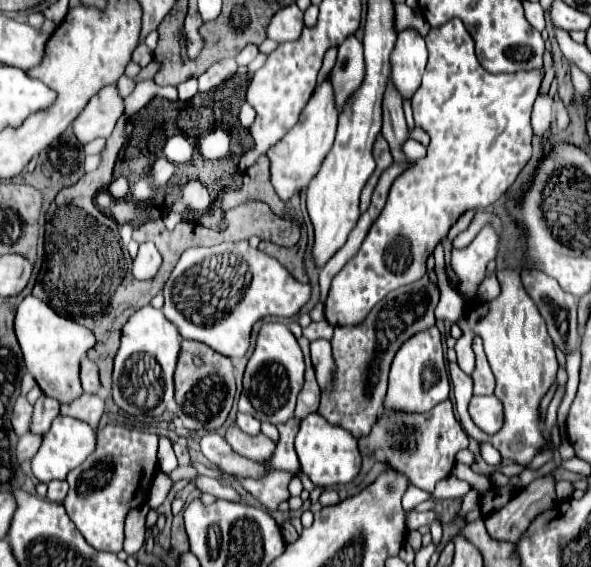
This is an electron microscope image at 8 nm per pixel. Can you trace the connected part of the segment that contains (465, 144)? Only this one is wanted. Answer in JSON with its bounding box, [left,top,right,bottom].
[325,18,545,326]

